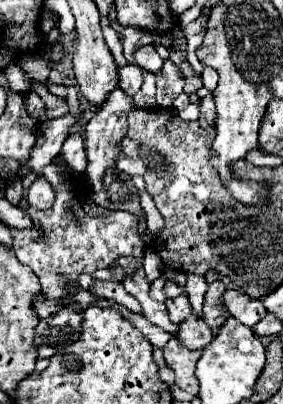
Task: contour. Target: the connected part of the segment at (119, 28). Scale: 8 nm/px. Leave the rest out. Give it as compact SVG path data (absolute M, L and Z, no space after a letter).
M114 20L110 21L110 25L115 31L122 35L123 53L128 63L136 65L132 53L134 52L135 44L140 40L145 31L134 27L124 27Z

